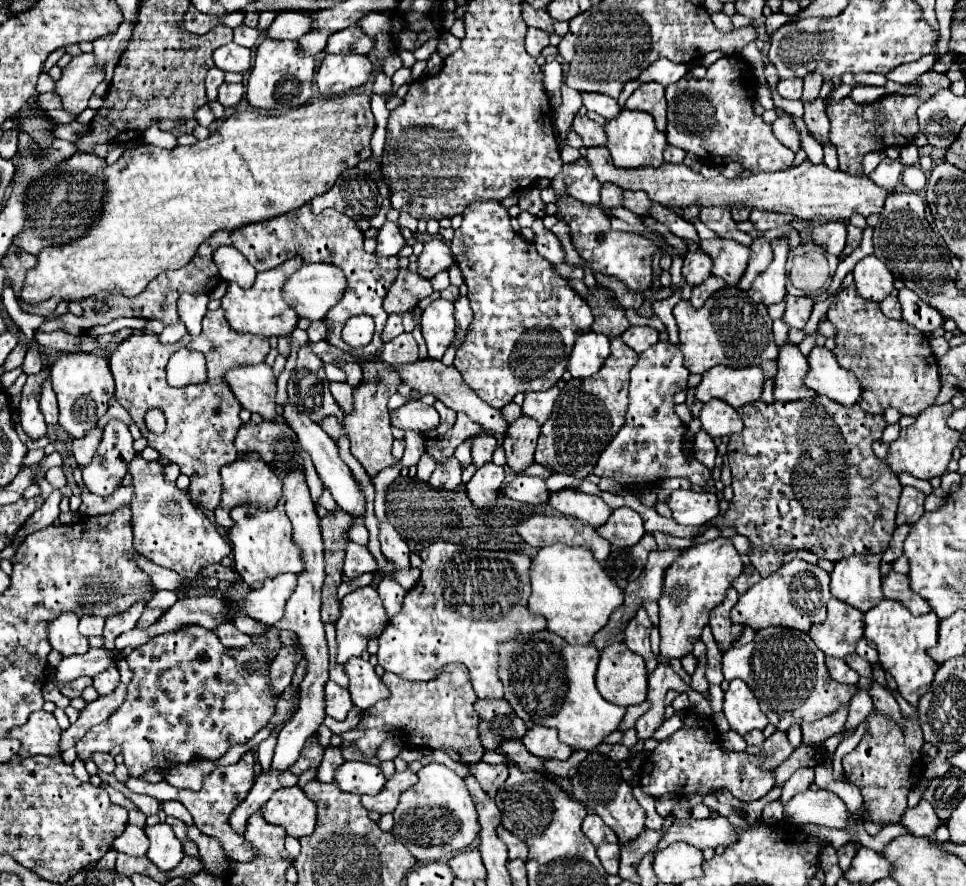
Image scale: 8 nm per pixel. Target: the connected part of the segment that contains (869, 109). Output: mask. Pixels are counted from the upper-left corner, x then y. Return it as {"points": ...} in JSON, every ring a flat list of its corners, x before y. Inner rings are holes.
{"points":[[934,70,926,72,918,80,920,92,912,96,902,96,902,94,888,94,882,96,874,104,854,104,850,98,844,98,836,104,828,104,826,112,830,118,830,142,838,150,838,160,840,160,840,170,848,174,860,174,862,172,862,158,868,152,880,152,886,150,888,146,906,146,912,144,914,136,918,134,918,120,916,120,916,110,918,106,932,98,940,88,948,88,950,80,946,74,938,74],[882,138,884,138,884,148,882,148]]}

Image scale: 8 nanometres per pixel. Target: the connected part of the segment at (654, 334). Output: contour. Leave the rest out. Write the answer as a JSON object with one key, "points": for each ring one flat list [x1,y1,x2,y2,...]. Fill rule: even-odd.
{"points":[[630,326,624,334,622,340,634,350,634,352,644,352,648,350,652,344,658,342,658,330,650,328,650,326]]}

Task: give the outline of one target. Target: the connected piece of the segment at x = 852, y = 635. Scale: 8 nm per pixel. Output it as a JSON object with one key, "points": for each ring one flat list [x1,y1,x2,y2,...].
{"points":[[830,598,826,622,814,624,808,634,826,656,846,658,856,650,858,640,864,636,864,614]]}

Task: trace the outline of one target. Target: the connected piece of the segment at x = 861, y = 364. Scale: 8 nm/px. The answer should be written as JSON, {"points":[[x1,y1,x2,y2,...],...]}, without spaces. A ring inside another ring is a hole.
{"points":[[854,286,844,288,838,300,828,310,828,320,836,328,836,344,842,344,846,334,860,334,864,338,864,352,860,356,844,356,842,346,834,348,838,364,854,372,862,384,860,408,868,414,884,414,886,408,896,408,900,414,918,416,924,408,934,404,940,392,938,362,930,350,928,338,916,332,906,320,892,320,884,316,880,306,872,300,864,300]]}

